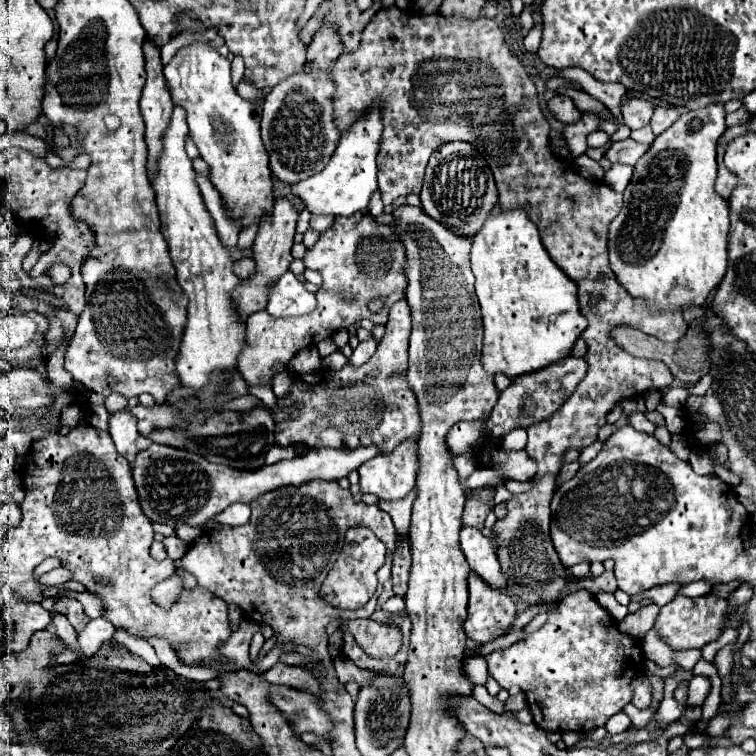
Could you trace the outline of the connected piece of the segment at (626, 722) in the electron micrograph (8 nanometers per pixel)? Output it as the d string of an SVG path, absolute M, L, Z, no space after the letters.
M618 712L616 716L612 716L608 722L606 722L606 730L608 734L620 734L624 730L630 728L630 718L624 714L624 712Z

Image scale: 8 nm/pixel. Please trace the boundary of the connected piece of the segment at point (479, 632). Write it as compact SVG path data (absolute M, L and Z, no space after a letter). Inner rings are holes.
M470 574L470 602L468 618L464 622L466 636L478 644L492 642L498 636L504 636L518 614L516 604L510 596L490 588Z

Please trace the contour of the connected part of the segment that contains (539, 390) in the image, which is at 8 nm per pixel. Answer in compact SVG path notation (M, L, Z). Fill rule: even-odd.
M566 358L562 362L542 368L538 372L524 374L524 376L512 380L512 384L504 392L500 392L498 404L494 406L490 418L486 420L488 434L494 438L502 438L504 434L508 434L514 428L528 428L548 416L552 416L564 404L564 398L568 398L568 394L572 394L572 390L578 386L578 382L584 380L586 370L588 370L586 358Z

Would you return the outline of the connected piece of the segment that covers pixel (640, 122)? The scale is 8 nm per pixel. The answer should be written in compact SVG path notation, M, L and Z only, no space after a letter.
M632 98L630 102L622 102L620 110L622 110L626 126L636 130L636 128L644 128L650 124L650 118L654 114L654 104L648 100Z

